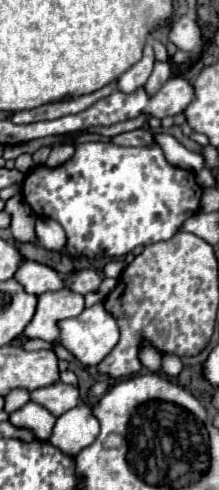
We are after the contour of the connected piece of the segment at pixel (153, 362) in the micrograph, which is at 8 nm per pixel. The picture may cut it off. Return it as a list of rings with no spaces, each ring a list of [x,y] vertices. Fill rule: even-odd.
[[[155,350],[149,352],[149,354],[145,354],[143,366],[145,366],[147,370],[151,370],[151,372],[159,372],[159,370],[161,370],[161,354],[155,352]]]

